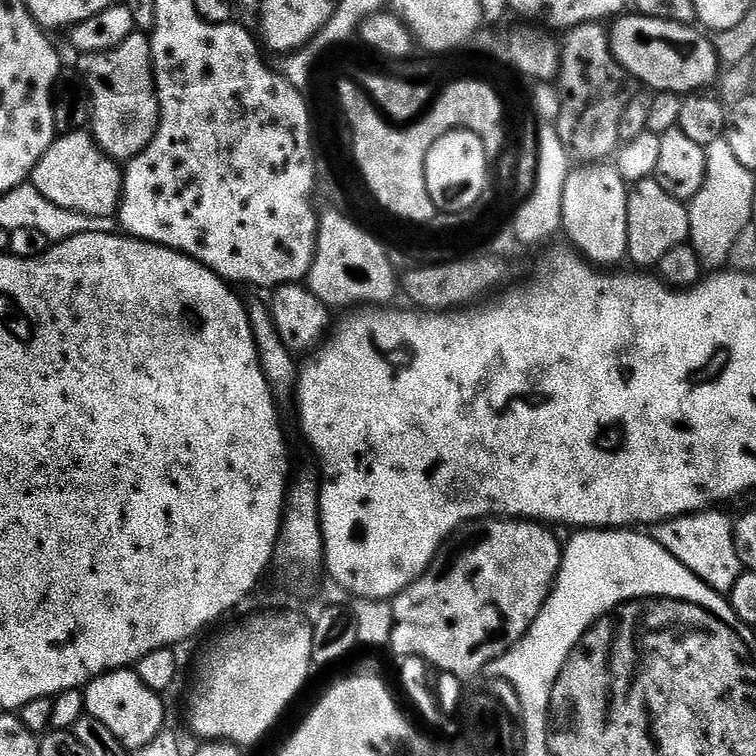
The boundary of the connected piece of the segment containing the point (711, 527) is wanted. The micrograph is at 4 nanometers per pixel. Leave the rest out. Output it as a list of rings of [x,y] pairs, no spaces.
[[[705,510],[664,520],[651,529],[650,535],[662,547],[670,550],[670,554],[674,554],[674,558],[678,558],[686,570],[702,578],[706,586],[718,593],[728,594],[742,573],[738,554],[734,550],[732,526],[733,521],[727,520],[720,510]]]

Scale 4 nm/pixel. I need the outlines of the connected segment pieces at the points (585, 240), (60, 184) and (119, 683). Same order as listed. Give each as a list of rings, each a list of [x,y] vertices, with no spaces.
[[[610,162],[581,165],[571,169],[563,192],[563,231],[584,258],[598,266],[612,264],[627,257],[629,230],[626,226],[626,206],[629,187],[617,165]]]
[[[87,131],[72,132],[52,141],[42,154],[32,172],[30,183],[41,192],[56,208],[81,212],[87,216],[117,215],[122,191],[122,168],[111,156],[105,156],[100,145]]]
[[[120,668],[116,672],[102,674],[88,683],[83,694],[85,713],[102,722],[102,726],[106,726],[106,730],[110,730],[110,734],[114,734],[124,748],[135,750],[146,746],[154,742],[159,732],[165,731],[165,697],[150,690],[150,686],[146,686],[146,682],[142,682],[134,670]]]

